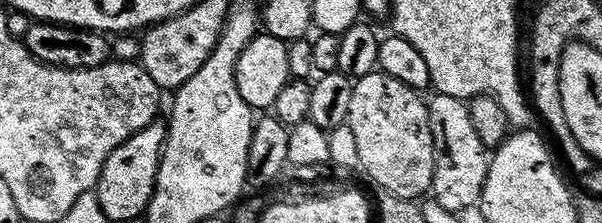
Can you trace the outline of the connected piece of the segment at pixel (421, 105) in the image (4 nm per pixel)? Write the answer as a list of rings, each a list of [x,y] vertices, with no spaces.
[[[373,72],[355,79],[350,92],[350,112],[347,126],[354,132],[354,141],[358,143],[359,169],[365,170],[377,183],[379,189],[390,192],[399,198],[419,199],[419,194],[427,195],[432,189],[434,176],[434,144],[428,119],[428,104],[419,98],[413,87],[402,80],[383,72]]]

